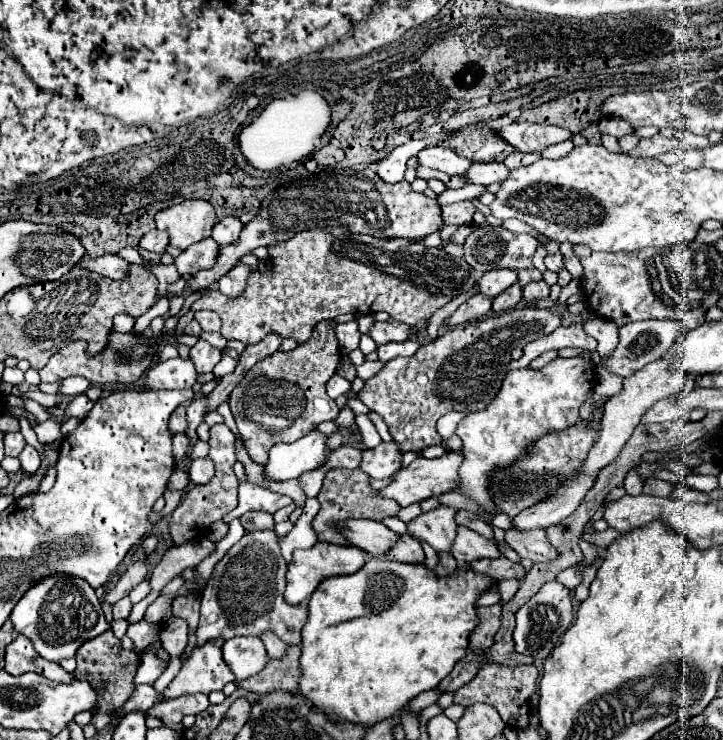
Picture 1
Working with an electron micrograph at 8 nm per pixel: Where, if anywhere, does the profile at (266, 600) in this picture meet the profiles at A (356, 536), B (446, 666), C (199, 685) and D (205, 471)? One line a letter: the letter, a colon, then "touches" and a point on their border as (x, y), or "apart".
A: apart
B: touches (304, 624)
C: touches (208, 641)
D: apart

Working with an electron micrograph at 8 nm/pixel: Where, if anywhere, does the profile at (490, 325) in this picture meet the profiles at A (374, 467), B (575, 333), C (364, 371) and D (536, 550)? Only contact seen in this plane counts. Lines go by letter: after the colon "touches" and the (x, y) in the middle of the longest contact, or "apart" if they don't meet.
A: touches (399, 445)
B: touches (541, 336)
C: touches (376, 373)
D: apart

